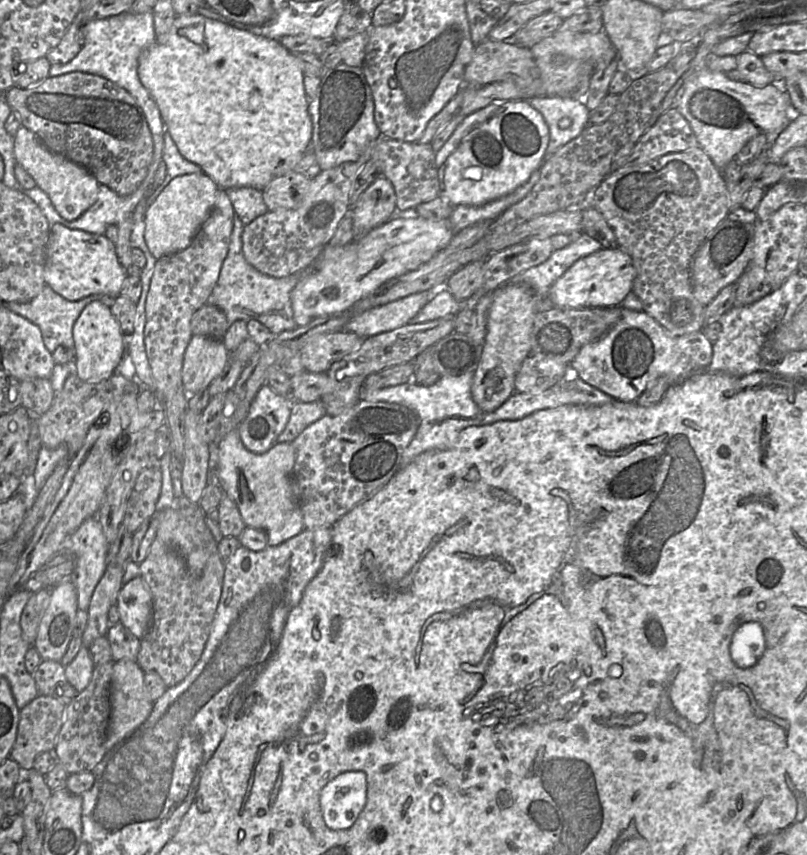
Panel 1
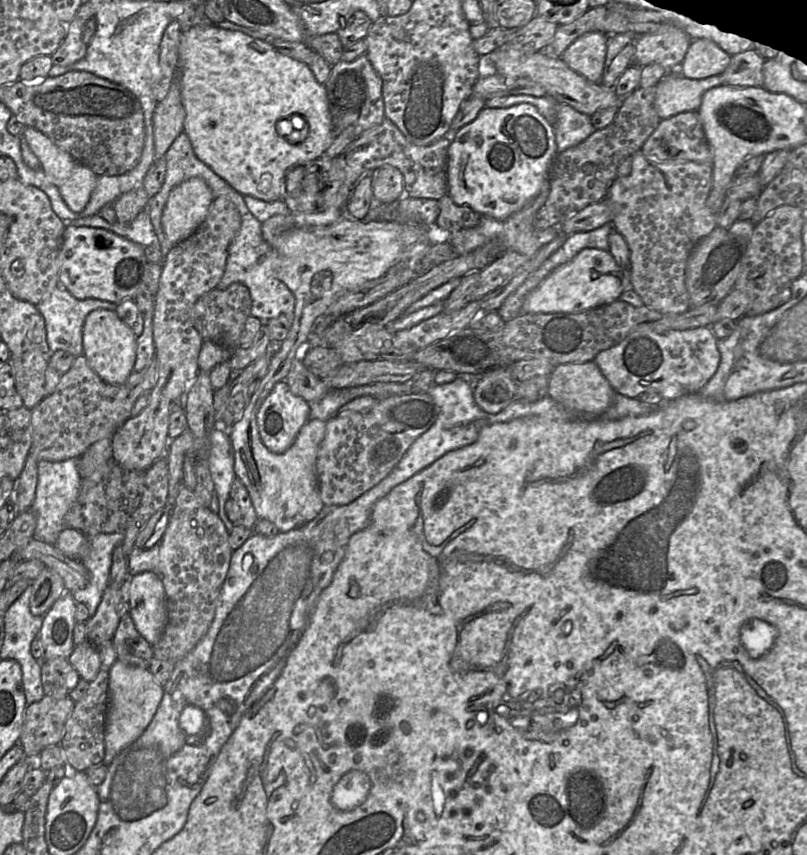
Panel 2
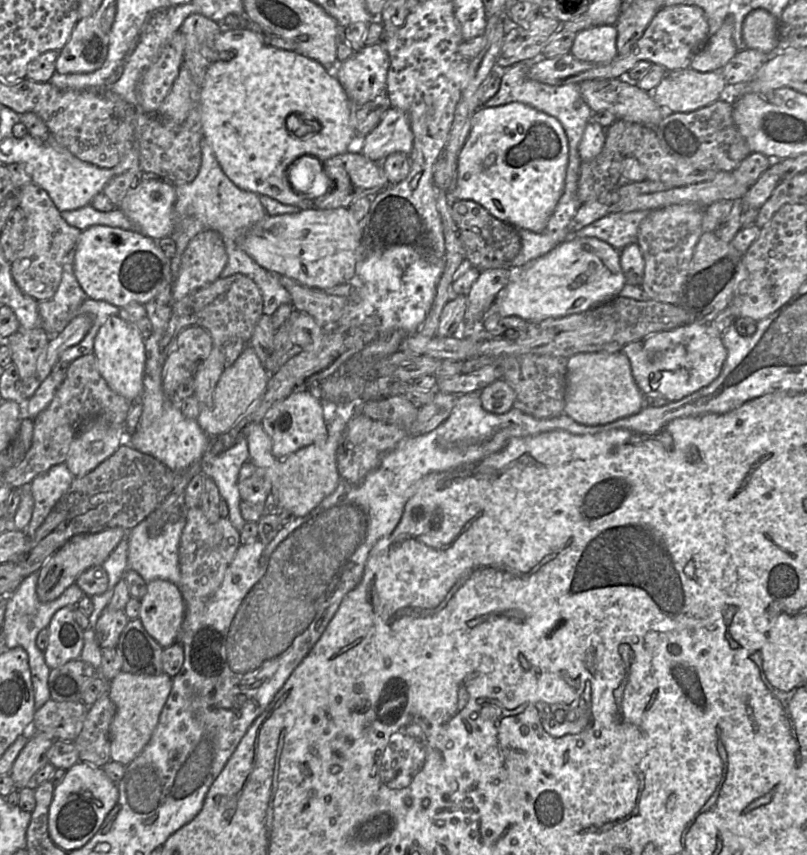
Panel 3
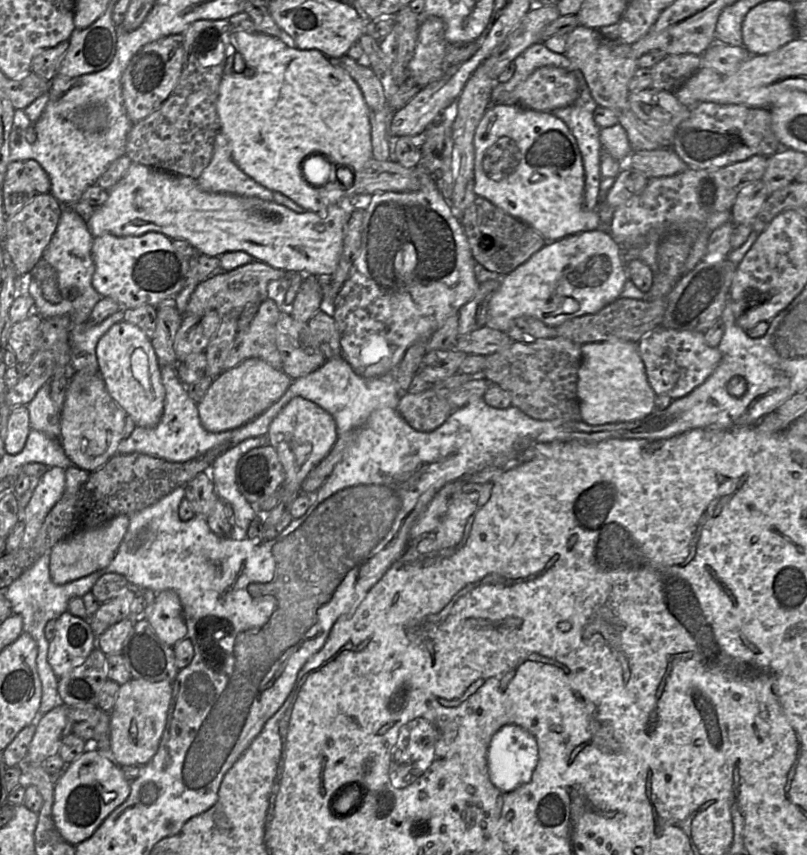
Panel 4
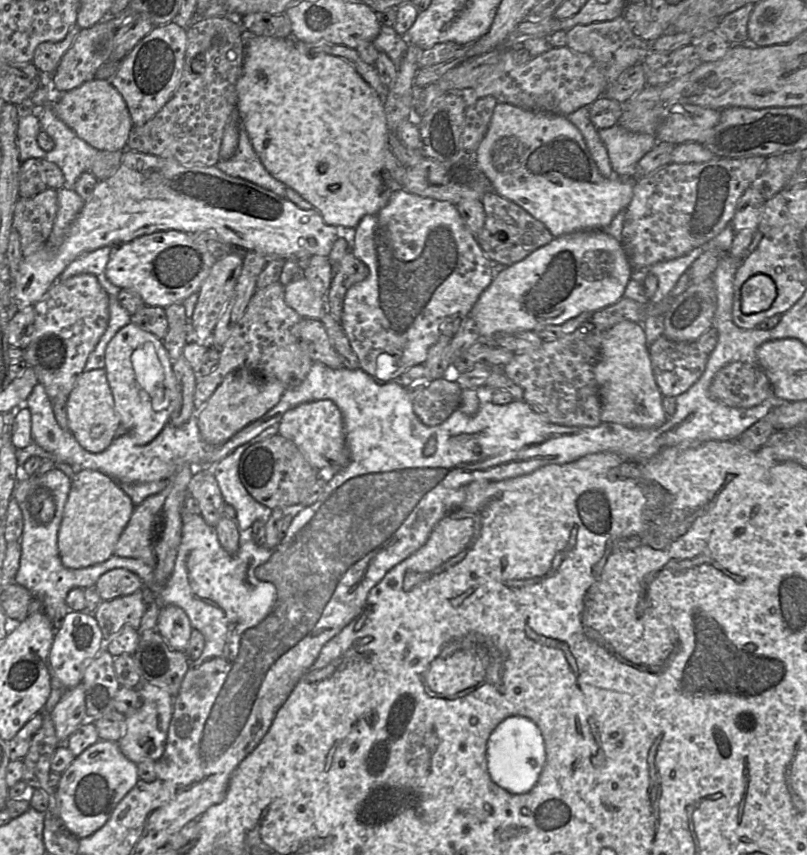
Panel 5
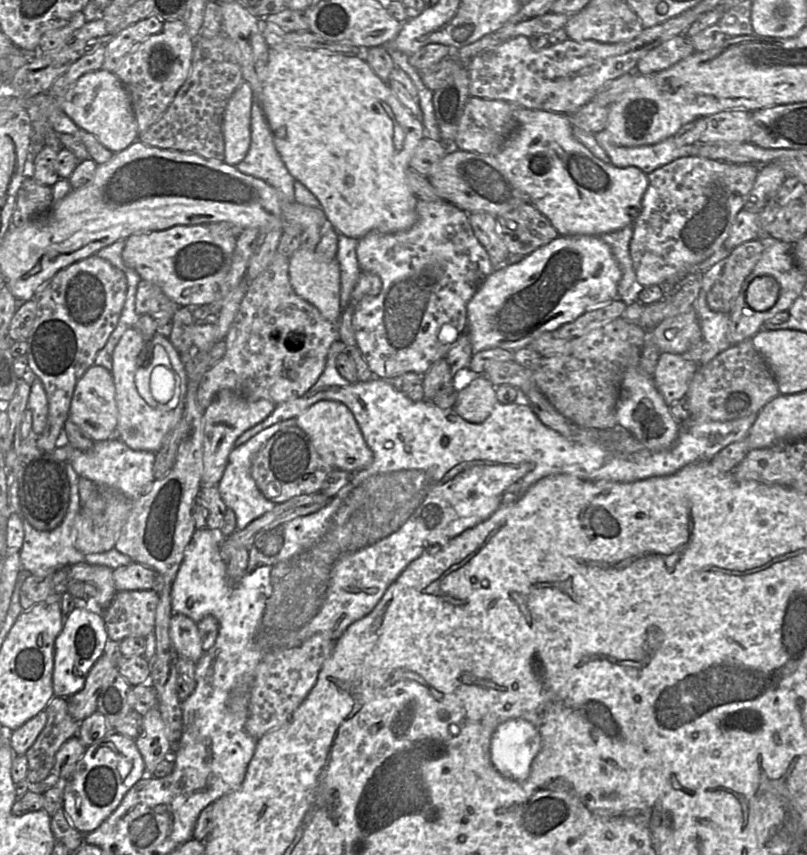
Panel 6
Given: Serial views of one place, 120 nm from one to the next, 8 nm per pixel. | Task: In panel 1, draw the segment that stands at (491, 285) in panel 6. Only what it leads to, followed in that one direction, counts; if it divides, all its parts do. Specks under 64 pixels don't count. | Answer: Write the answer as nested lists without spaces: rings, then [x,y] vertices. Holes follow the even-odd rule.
[[[620,247],[604,248],[577,260],[550,287],[548,302],[560,308],[593,308],[622,305],[627,294],[632,291],[636,269],[631,257]]]

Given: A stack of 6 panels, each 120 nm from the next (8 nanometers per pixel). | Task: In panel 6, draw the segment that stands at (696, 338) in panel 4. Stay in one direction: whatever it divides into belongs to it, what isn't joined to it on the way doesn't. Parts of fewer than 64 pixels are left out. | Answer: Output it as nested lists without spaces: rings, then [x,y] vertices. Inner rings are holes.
[[[685,354],[659,355],[653,378],[657,389],[669,406],[684,399],[699,365]]]

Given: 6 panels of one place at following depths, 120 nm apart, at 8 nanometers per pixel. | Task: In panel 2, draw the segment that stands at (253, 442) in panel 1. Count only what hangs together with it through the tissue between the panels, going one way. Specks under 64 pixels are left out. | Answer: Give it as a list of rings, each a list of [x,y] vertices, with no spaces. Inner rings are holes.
[[[285,380],[277,382],[256,414],[263,444],[271,452],[285,452],[309,420],[309,413],[308,401],[294,395]]]

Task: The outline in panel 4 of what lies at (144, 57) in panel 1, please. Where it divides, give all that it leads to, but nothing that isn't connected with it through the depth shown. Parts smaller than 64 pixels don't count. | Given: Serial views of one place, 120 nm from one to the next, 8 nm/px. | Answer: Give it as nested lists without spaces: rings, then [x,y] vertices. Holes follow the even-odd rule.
[[[233,30],[231,45],[235,55],[226,59],[219,86],[217,114],[220,131],[227,137],[231,148],[232,160],[257,183],[272,192],[280,192],[307,211],[325,212],[330,205],[344,205],[347,208],[360,205],[368,196],[347,195],[348,187],[338,180],[329,167],[329,164],[345,167],[353,174],[373,158],[369,112],[354,79],[319,50],[302,50],[279,37]],[[315,154],[322,155],[326,163],[312,164],[312,178],[315,181],[308,181],[303,175],[302,164]]]

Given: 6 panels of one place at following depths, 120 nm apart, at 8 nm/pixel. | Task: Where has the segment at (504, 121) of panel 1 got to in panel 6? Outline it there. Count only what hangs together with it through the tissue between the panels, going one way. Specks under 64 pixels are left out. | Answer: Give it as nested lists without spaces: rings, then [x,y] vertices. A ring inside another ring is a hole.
[[[513,105],[515,131],[495,154],[500,166],[512,182],[544,214],[559,235],[598,235],[633,226],[642,209],[648,174],[635,166],[619,168],[598,159],[573,134],[568,115],[546,110],[526,109]]]

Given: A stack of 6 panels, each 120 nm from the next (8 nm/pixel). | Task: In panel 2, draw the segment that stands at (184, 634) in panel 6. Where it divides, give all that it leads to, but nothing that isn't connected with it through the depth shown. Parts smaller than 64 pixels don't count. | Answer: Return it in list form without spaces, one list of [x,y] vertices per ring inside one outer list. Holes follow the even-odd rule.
[[[152,571],[136,574],[126,582],[126,597],[136,629],[155,645],[162,638],[168,621],[162,580]]]

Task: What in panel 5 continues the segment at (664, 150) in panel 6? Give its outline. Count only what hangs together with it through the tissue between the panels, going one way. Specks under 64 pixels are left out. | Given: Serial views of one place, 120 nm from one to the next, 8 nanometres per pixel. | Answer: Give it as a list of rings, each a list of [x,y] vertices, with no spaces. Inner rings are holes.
[[[620,125],[598,129],[604,143],[614,175],[633,179],[639,160],[658,143],[655,135],[628,131]]]

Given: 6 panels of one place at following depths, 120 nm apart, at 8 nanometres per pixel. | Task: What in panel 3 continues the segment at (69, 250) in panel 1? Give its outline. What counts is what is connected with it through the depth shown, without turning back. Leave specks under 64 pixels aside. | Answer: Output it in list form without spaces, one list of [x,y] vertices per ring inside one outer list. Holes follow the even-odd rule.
[[[94,225],[81,231],[74,249],[74,275],[88,298],[106,301],[119,308],[130,303],[145,304],[163,288],[172,284],[171,258],[158,247],[156,240],[138,230]]]

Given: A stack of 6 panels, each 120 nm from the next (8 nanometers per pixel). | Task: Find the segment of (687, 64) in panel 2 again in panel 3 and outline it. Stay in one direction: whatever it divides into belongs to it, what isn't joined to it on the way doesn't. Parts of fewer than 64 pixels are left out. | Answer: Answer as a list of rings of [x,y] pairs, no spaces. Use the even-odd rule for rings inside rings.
[[[728,16],[703,49],[692,58],[689,67],[698,72],[720,71],[738,52],[732,33],[733,18]]]

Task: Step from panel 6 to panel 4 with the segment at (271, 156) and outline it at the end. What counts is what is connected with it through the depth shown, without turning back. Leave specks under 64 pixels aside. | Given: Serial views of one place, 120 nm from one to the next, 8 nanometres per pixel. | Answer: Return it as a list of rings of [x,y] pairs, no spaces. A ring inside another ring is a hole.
[[[220,131],[210,163],[197,178],[199,187],[212,193],[228,193],[272,201],[273,192],[245,174],[232,160],[227,137]]]

